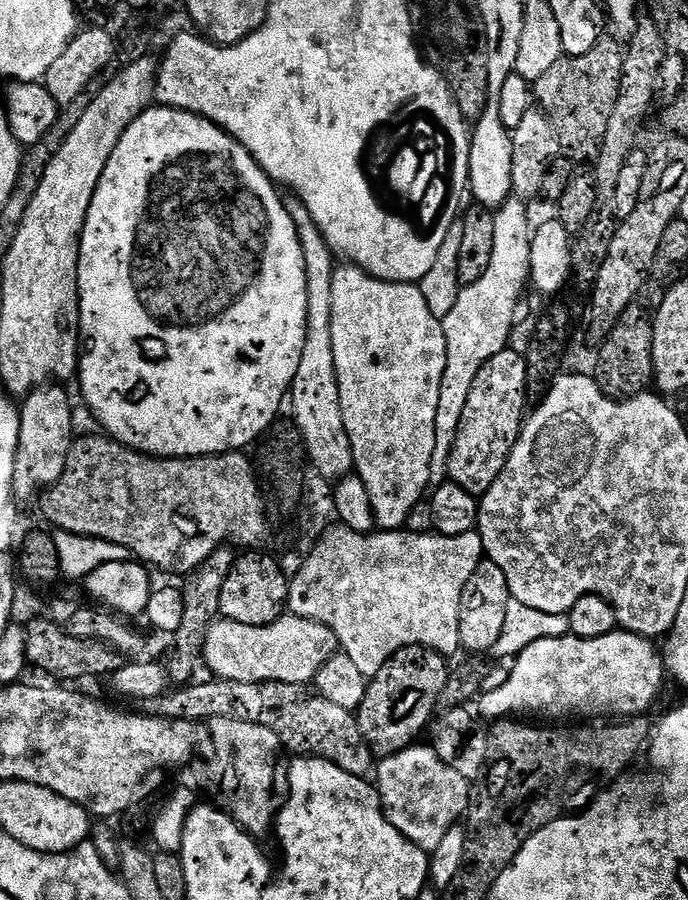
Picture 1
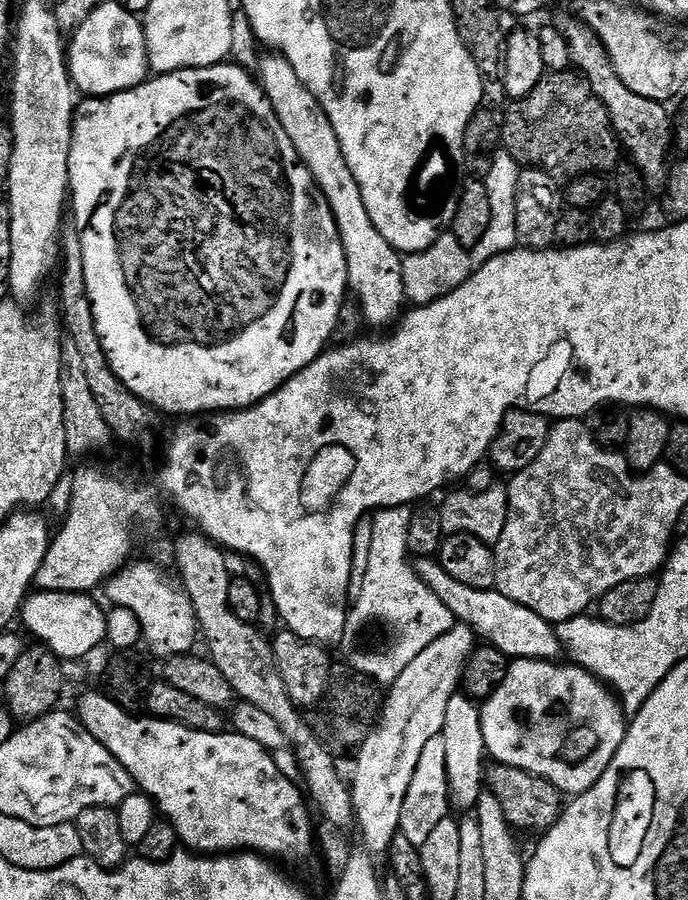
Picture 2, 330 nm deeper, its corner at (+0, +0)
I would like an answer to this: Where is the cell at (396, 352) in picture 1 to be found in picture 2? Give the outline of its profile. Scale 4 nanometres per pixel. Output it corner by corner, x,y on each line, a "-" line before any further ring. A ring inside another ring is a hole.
268,55
272,56
264,56
259,61
259,83
268,96
268,101
274,106
274,114
278,114
282,122
282,130
286,130
290,142
294,142
298,150
300,160
312,171
312,177
326,202
330,202
330,210
334,214
348,263
348,286
360,300
365,321
376,327
373,329
387,329
401,319
406,308
401,253
390,246
390,242
386,242
386,238
378,234
378,226
370,222
370,214
366,214
366,202
362,202
362,190
358,190
358,182
354,182
350,166
346,166
338,134
334,134
334,126
326,110
322,110
318,98
310,94
302,78
298,78
296,67
285,56

